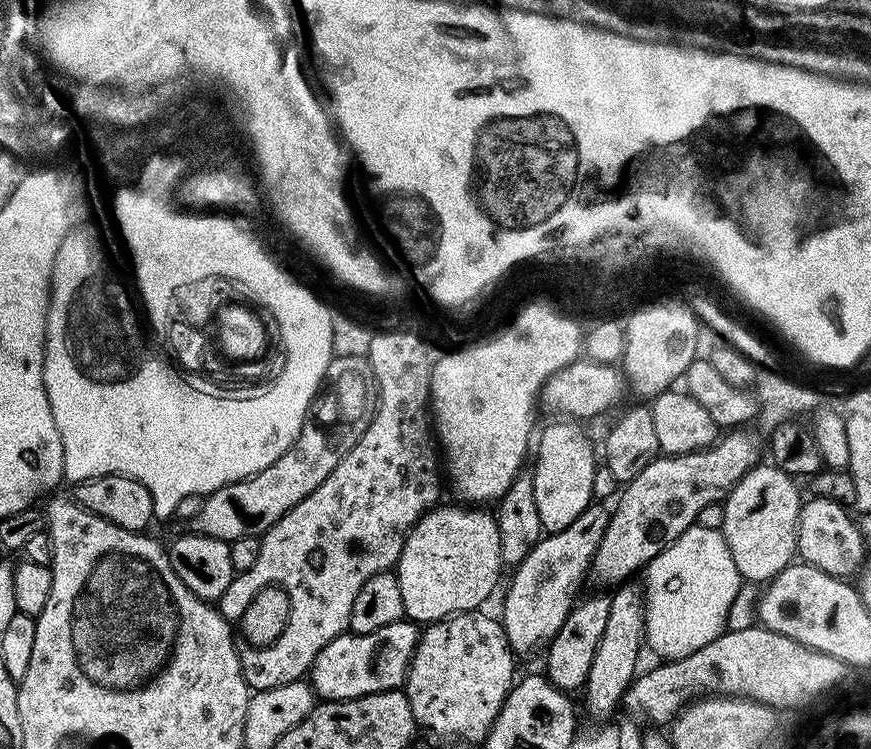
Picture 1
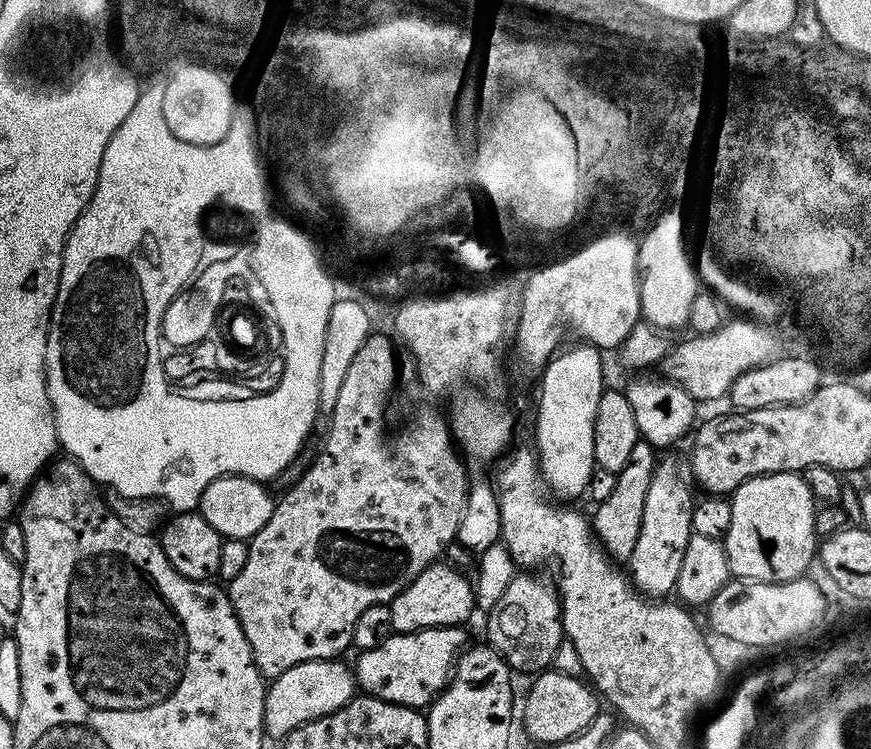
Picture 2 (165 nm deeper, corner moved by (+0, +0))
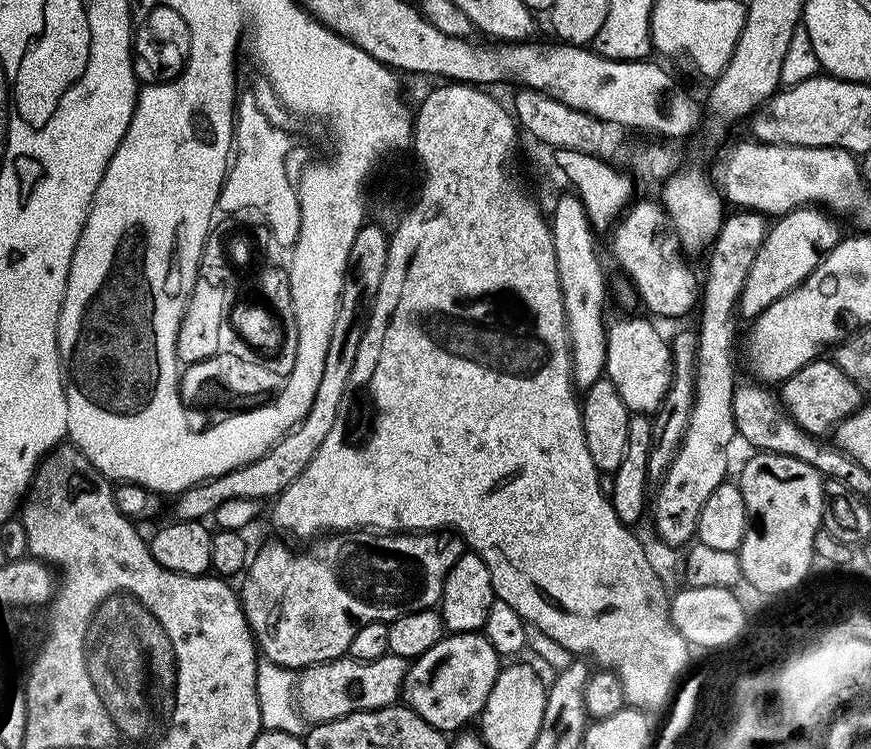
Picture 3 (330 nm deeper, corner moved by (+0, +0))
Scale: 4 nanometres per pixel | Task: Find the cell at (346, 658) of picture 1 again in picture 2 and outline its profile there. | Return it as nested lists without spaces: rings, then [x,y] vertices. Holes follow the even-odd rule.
[[[463,627],[423,628],[417,632],[393,632],[373,648],[365,648],[354,663],[354,675],[361,693],[401,704],[427,709],[448,687],[458,653],[465,647]]]

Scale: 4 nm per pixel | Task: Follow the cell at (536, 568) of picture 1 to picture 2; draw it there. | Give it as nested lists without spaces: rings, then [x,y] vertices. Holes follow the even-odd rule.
[[[518,574],[506,586],[502,598],[487,613],[487,643],[503,658],[513,673],[539,674],[549,667],[560,643],[565,640],[557,585],[536,574]]]

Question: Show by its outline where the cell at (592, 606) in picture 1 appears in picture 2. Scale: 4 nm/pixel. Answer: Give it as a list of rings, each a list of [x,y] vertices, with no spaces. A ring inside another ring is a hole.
[[[639,440],[630,453],[630,459],[622,470],[616,473],[614,490],[605,501],[595,505],[596,513],[591,513],[592,531],[600,548],[613,561],[626,562],[630,554],[634,554],[634,546],[638,542],[638,530],[642,530],[642,510],[646,506],[646,494],[650,494],[650,482],[656,472],[658,463],[657,449],[644,440]]]

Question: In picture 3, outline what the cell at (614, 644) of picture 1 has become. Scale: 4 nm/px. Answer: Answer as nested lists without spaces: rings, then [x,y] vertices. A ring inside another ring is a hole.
[[[736,210],[733,214],[725,215],[721,229],[718,230],[716,240],[713,241],[708,256],[708,277],[703,277],[702,280],[702,303],[699,305],[698,313],[700,312],[700,328],[698,327],[698,335],[696,338],[696,389],[694,390],[694,406],[690,410],[690,422],[686,426],[686,434],[682,438],[680,448],[674,454],[674,458],[670,462],[670,466],[664,469],[664,475],[659,481],[660,489],[655,489],[654,492],[654,512],[656,508],[656,532],[668,544],[684,544],[687,545],[689,541],[695,537],[696,527],[698,526],[698,514],[702,514],[702,506],[706,506],[706,498],[710,498],[710,494],[714,494],[714,490],[718,490],[718,486],[725,483],[728,472],[728,447],[732,444],[732,439],[737,439],[738,433],[736,430],[736,423],[734,422],[734,414],[732,413],[732,399],[736,393],[736,386],[738,377],[736,377],[736,368],[732,365],[732,347],[736,344],[736,320],[738,321],[738,305],[740,303],[740,295],[742,294],[742,286],[746,282],[746,278],[750,274],[750,270],[754,266],[754,257],[758,254],[758,250],[762,250],[762,242],[766,238],[768,229],[770,227],[769,221],[765,219],[759,212],[751,210]]]

